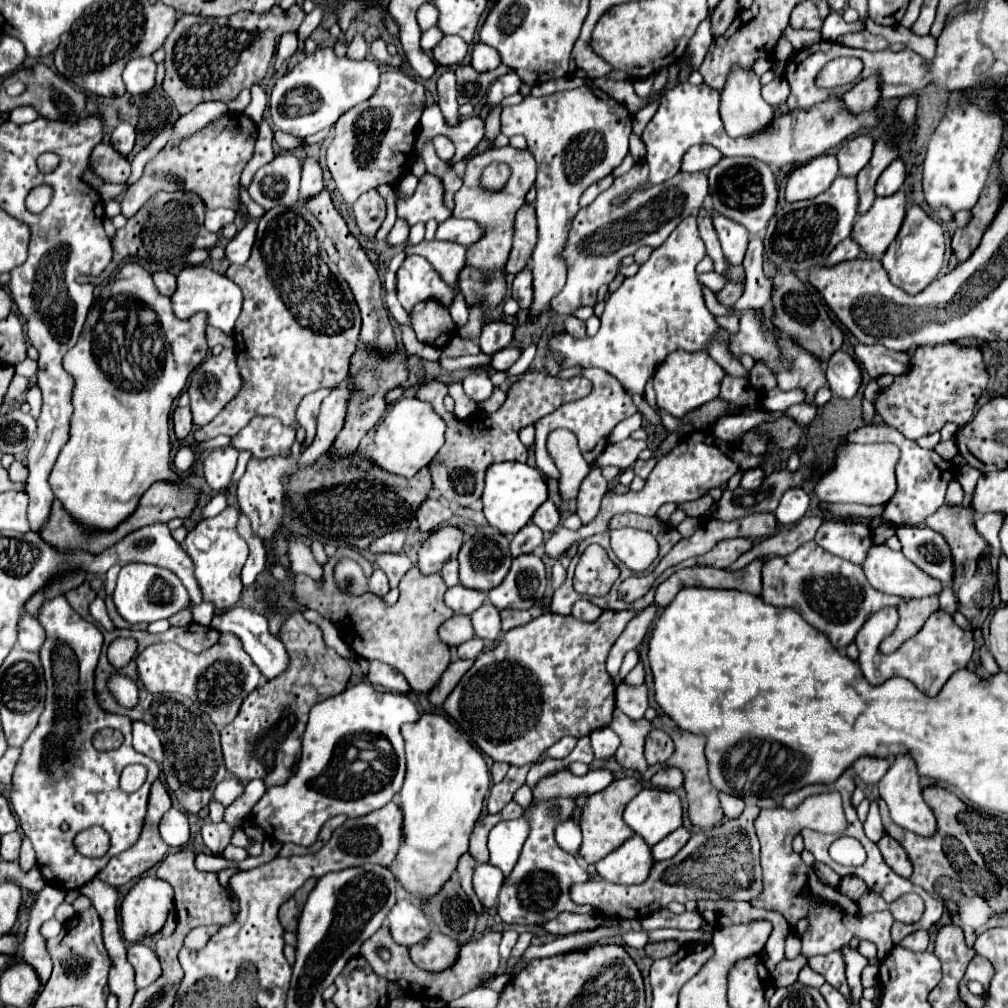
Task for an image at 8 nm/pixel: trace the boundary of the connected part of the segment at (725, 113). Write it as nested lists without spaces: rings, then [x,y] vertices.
[[[733,65],[733,69],[729,71],[725,87],[721,89],[721,119],[729,137],[755,133],[757,129],[769,125],[769,121],[773,119],[773,107],[767,101],[763,101],[759,77],[753,69],[741,69],[741,65]]]

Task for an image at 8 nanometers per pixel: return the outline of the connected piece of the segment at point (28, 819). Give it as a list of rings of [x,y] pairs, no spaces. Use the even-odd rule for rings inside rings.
[[[65,595],[47,599],[41,605],[37,619],[47,633],[45,643],[39,649],[47,681],[47,701],[37,727],[21,747],[21,757],[13,773],[11,807],[19,817],[23,833],[29,835],[33,843],[45,881],[53,887],[69,891],[83,887],[107,865],[113,855],[123,853],[139,839],[147,815],[149,789],[161,775],[161,767],[133,749],[131,719],[125,715],[105,713],[93,697],[93,669],[103,647],[103,633],[93,623],[83,621],[73,611]],[[105,727],[119,729],[125,735],[119,749],[97,751],[93,747],[93,733]],[[131,763],[145,765],[149,773],[139,791],[125,793],[119,787],[119,777]],[[93,825],[103,827],[111,837],[109,853],[101,859],[81,855],[73,843],[79,831]]]

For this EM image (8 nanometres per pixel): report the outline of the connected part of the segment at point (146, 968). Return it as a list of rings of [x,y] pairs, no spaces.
[[[135,943],[127,949],[127,959],[135,967],[135,985],[139,989],[151,985],[161,975],[161,965],[155,951],[141,943]]]

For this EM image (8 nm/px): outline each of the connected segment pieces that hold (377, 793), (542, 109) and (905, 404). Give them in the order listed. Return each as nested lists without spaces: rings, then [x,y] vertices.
[[[353,685],[317,703],[309,715],[297,773],[287,785],[265,793],[251,819],[271,839],[309,847],[327,819],[339,813],[363,817],[379,809],[403,785],[405,749],[401,725],[415,721],[419,721],[419,711],[411,699],[399,693],[375,691],[373,685]]]
[[[583,85],[547,97],[529,95],[523,103],[505,107],[501,113],[501,133],[507,137],[523,135],[527,139],[527,149],[537,161],[535,209],[539,241],[531,257],[535,301],[529,313],[529,317],[537,317],[549,311],[551,299],[565,285],[567,263],[561,253],[569,239],[571,221],[579,211],[581,193],[595,181],[611,175],[629,151],[631,113],[605,91]]]
[[[963,343],[917,347],[911,351],[911,369],[905,375],[895,377],[887,389],[881,389],[873,405],[889,427],[895,427],[907,439],[919,439],[941,431],[945,423],[963,427],[973,419],[973,409],[987,383],[989,373],[979,347]]]

